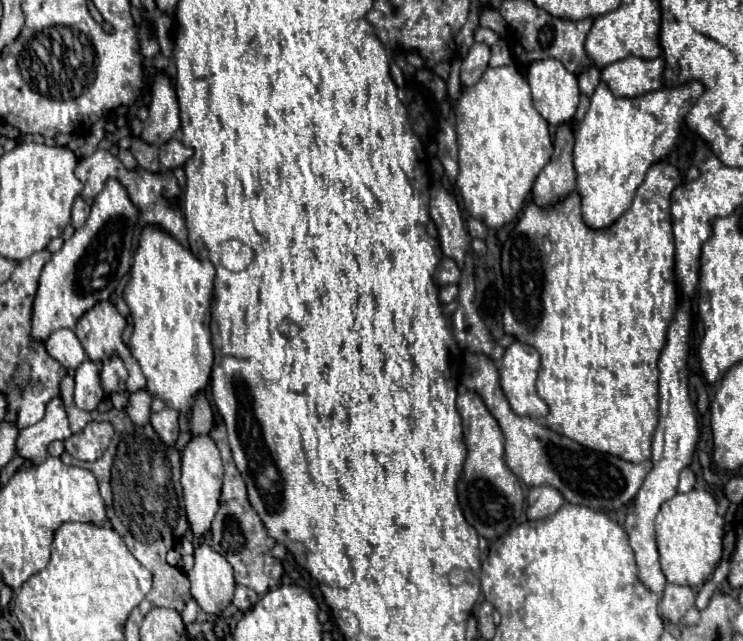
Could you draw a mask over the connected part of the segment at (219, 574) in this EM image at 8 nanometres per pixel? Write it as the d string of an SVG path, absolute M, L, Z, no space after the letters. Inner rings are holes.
M208 544L194 550L194 568L188 572L192 598L206 614L220 614L232 602L234 576L232 566Z

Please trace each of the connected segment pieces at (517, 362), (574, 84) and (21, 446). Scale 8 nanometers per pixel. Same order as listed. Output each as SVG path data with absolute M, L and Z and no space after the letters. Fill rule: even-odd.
M512 342L500 364L500 384L508 398L508 404L518 416L540 418L548 414L548 406L536 394L536 376L540 368L538 352L522 342Z
M538 60L528 68L534 108L550 126L562 126L572 120L580 90L578 80L558 60Z
M56 396L48 402L46 414L40 422L20 430L16 448L18 448L18 454L22 454L22 458L26 458L34 464L40 464L48 456L46 448L50 442L66 440L70 436L72 436L72 432L68 426L66 408L64 408L60 396Z

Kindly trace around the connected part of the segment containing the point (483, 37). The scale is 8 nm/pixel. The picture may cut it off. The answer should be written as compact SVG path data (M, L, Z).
M479 27L475 31L474 39L476 42L485 43L492 46L499 40L499 36L488 28Z

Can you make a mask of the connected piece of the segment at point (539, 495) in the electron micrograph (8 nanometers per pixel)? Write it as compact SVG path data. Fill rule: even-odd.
M552 486L532 488L526 500L528 500L526 514L530 520L542 520L546 516L552 516L564 504L564 498Z

